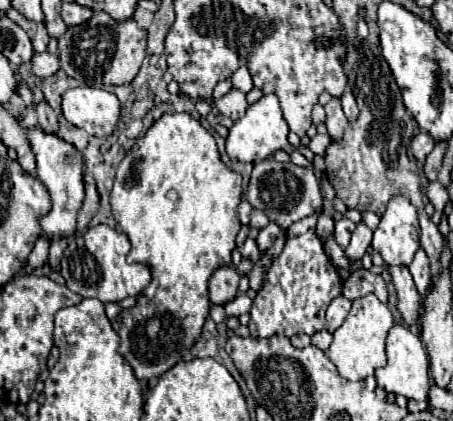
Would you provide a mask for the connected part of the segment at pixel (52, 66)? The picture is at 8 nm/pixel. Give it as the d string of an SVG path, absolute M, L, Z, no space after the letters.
M49 52L35 54L31 62L33 62L33 74L39 78L53 76L59 70L59 58L55 54L49 54Z

